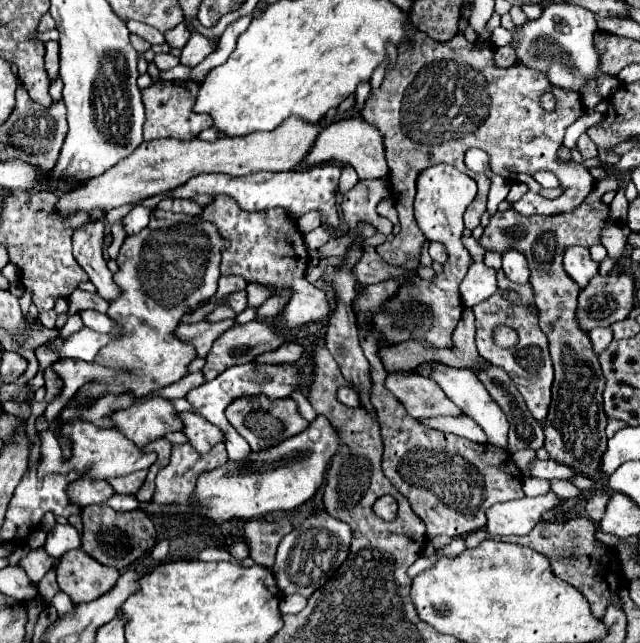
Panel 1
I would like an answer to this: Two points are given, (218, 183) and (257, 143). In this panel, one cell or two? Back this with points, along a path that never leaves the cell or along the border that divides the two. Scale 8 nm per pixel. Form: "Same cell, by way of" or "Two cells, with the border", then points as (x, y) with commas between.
Two cells, with the border (179, 187), (187, 182), (189, 178), (202, 173), (216, 172), (230, 174), (231, 176), (244, 176), (254, 174), (255, 172), (286, 171)

